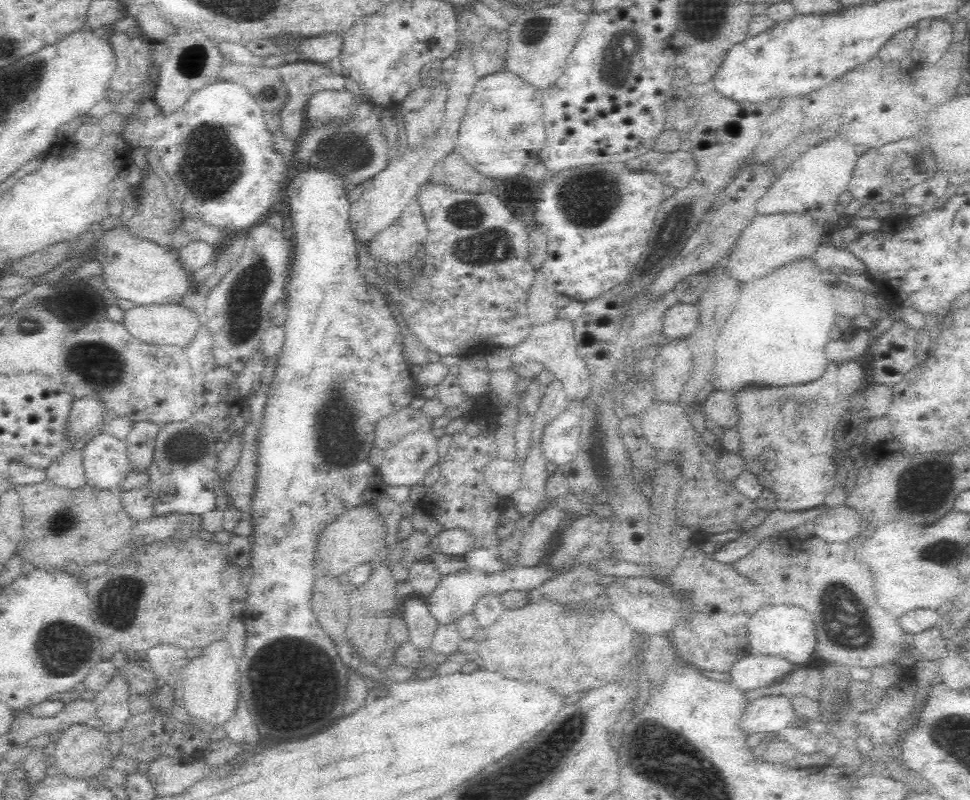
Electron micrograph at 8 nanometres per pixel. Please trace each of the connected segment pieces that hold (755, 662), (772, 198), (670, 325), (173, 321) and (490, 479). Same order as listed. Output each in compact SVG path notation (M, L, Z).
M766 653L766 656L754 654L738 660L727 679L746 692L778 682L799 667L796 662L782 655L776 656L776 653Z
M830 140L824 144L812 146L812 142L805 143L802 152L806 152L806 144L810 144L810 150L802 154L792 168L788 168L784 174L779 174L773 179L768 191L756 202L756 214L776 214L776 212L808 212L814 218L826 220L826 224L839 221L841 209L836 200L840 192L844 193L850 174L854 170L854 164L858 160L854 146L844 146L840 140Z
M673 301L664 319L664 335L683 339L699 325L699 306L696 302Z
M148 304L148 306L130 308L126 312L124 324L128 326L130 334L136 334L136 338L144 338L144 342L187 348L195 340L200 329L204 327L204 318L198 318L198 314L192 308L186 308L182 304Z
M498 458L484 465L482 477L494 493L506 500L520 489L522 475L520 462Z

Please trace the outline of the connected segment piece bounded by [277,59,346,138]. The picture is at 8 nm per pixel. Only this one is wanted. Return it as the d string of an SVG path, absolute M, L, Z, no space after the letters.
M292 59L290 64L282 65L277 68L286 85L288 96L283 104L281 111L281 128L290 136L300 138L307 126L307 102L308 99L319 90L342 90L346 89L345 76L331 67L329 64L321 64L314 61Z

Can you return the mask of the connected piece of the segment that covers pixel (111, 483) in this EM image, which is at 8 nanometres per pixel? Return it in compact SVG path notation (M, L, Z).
M103 429L101 433L97 431L97 433L90 436L90 444L81 451L81 455L83 456L87 485L118 490L126 479L126 475L131 474L124 441L113 437L106 429Z

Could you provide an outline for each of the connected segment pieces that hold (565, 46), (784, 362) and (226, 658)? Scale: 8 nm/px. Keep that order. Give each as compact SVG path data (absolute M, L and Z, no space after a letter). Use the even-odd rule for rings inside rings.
M572 6L538 7L521 14L511 14L503 19L508 35L506 70L514 72L521 81L543 91L556 84L564 74L567 58L572 52L582 28L588 20L586 10L574 10Z
M806 258L798 264L784 266L784 270L776 270L776 274L768 274L764 282L742 284L740 300L713 344L716 360L707 390L701 396L724 390L740 392L748 386L780 388L816 382L830 364L826 344L841 312L832 306L828 288L835 283L828 274L824 278L813 260Z
M214 642L208 646L202 656L202 660L192 660L182 674L182 698L184 698L184 714L194 717L199 730L213 741L222 725L236 712L238 712L238 700L240 700L240 686L238 686L238 666L236 660L230 656L224 642Z

